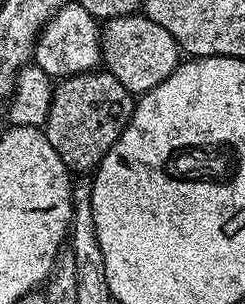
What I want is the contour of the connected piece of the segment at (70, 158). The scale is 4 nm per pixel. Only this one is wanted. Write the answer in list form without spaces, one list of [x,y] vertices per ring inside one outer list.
[[[105,69],[63,78],[54,88],[52,105],[44,124],[48,142],[56,153],[60,153],[60,161],[64,161],[72,173],[93,172],[108,149],[116,145],[120,133],[124,133],[134,112],[135,102],[135,96]]]

